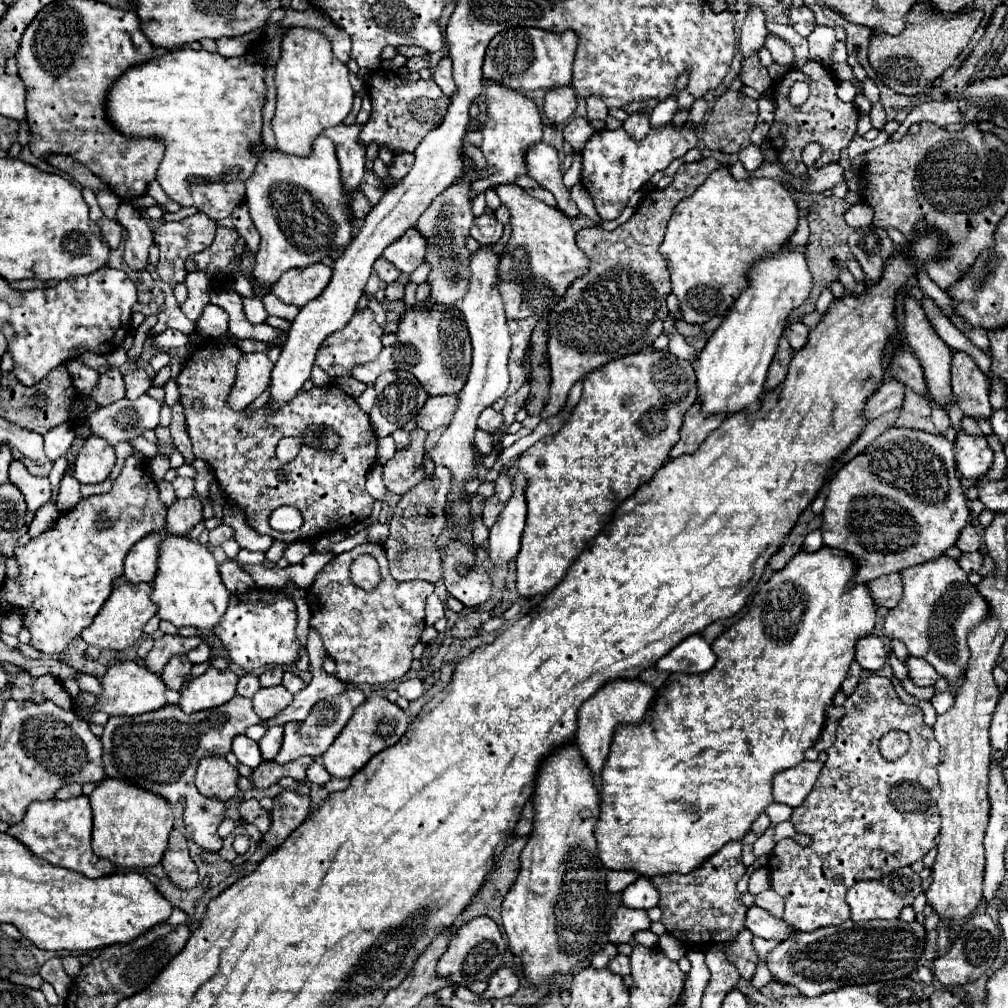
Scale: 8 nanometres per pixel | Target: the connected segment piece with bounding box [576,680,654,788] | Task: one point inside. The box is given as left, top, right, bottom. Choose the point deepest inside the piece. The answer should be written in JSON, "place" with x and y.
{"place":[619,702]}

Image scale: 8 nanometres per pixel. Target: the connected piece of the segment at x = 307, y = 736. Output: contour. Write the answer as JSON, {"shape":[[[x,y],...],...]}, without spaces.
{"shape":[[[348,688],[344,690],[344,694],[328,698],[328,700],[320,700],[320,704],[312,706],[312,712],[308,714],[308,718],[304,722],[288,722],[284,726],[284,742],[282,748],[276,756],[278,764],[286,764],[290,760],[296,760],[300,756],[322,756],[328,746],[334,742],[334,738],[342,732],[342,728],[346,726],[346,722],[350,720],[350,716],[354,714],[354,710],[366,700],[364,692],[360,688]]]}

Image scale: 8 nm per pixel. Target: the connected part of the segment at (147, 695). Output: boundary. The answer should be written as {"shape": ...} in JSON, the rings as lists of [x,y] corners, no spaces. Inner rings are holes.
{"shape":[[[122,662],[108,668],[108,672],[102,678],[104,694],[98,698],[98,710],[110,714],[110,716],[136,716],[160,710],[168,704],[166,700],[166,684],[162,678],[148,668],[142,668],[134,662]]]}

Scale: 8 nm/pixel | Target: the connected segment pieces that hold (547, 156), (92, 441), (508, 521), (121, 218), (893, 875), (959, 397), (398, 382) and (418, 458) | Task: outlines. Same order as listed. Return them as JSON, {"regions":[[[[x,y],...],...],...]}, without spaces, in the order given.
{"regions":[[[[532,144],[528,152],[524,154],[526,164],[528,164],[528,176],[534,178],[542,188],[550,190],[556,200],[558,208],[566,214],[566,218],[576,218],[580,214],[578,206],[570,198],[570,190],[564,188],[562,184],[562,174],[560,174],[560,160],[558,154],[552,146],[548,144]]],[[[90,436],[80,448],[76,462],[74,462],[74,478],[82,484],[98,484],[108,478],[116,464],[114,448],[100,440],[98,436]]],[[[516,472],[514,490],[508,498],[504,510],[500,512],[496,524],[490,528],[490,548],[488,558],[494,564],[508,564],[516,558],[520,550],[520,538],[526,522],[526,476],[524,472]]],[[[120,204],[116,220],[126,230],[124,260],[130,268],[146,268],[148,248],[154,244],[152,230],[146,224],[146,218],[130,204]]],[[[898,868],[896,872],[890,872],[888,876],[882,876],[880,880],[862,880],[856,882],[848,892],[846,892],[846,902],[850,906],[850,920],[852,922],[860,922],[860,920],[874,920],[874,918],[898,918],[900,910],[904,906],[910,906],[916,898],[916,894],[922,892],[922,880],[920,876],[910,868]]],[[[954,352],[952,356],[952,394],[954,402],[970,418],[988,420],[990,406],[990,382],[988,376],[976,366],[966,352]]],[[[390,370],[380,374],[374,382],[374,390],[376,390],[376,402],[370,412],[370,424],[378,438],[386,438],[394,430],[402,428],[406,422],[410,422],[428,400],[428,394],[424,392],[422,384],[410,372],[404,372],[404,370]]],[[[422,428],[412,430],[410,448],[396,452],[394,458],[384,464],[382,480],[392,494],[402,496],[424,478],[424,440],[426,432]]]]}

